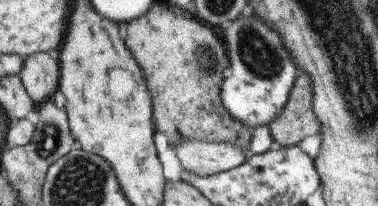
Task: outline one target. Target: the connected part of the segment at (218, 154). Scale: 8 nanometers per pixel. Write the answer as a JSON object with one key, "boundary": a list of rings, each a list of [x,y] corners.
{"boundary":[[[181,140],[179,144],[170,147],[183,166],[183,170],[199,176],[211,176],[237,168],[249,156],[245,154],[244,149],[227,143]]]}

